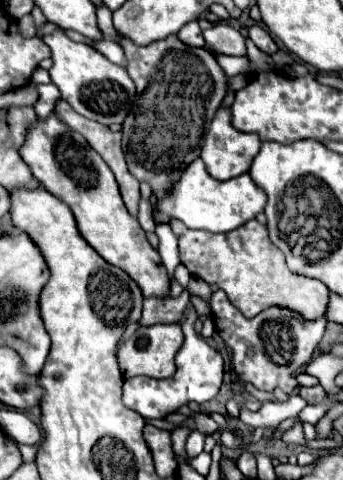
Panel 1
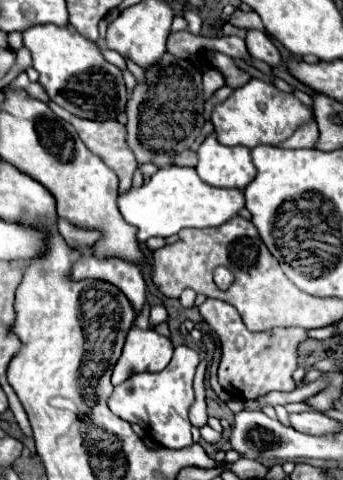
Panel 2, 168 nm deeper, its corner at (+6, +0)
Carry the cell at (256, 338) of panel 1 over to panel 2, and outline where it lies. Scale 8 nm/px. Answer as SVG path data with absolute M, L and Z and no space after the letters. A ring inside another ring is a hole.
M207 298L199 312L203 320L213 328L217 338L221 340L223 358L219 364L219 384L231 396L243 400L257 400L273 390L293 390L295 382L291 378L293 370L297 368L297 346L307 340L307 332L249 332L239 316L239 312L215 298Z

